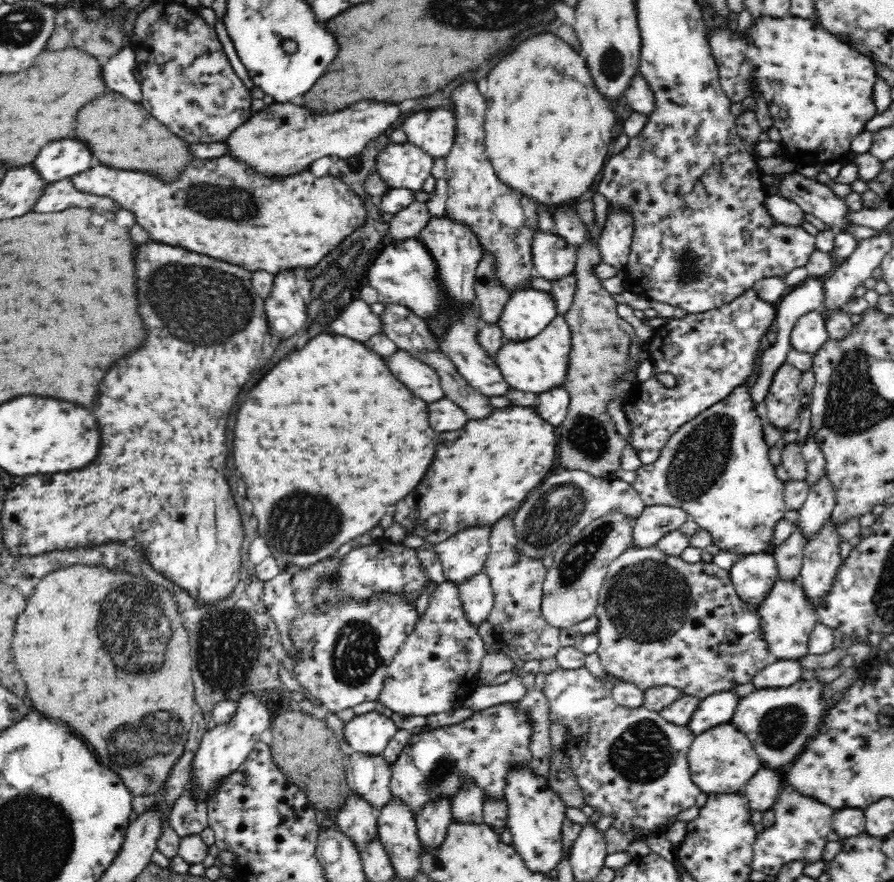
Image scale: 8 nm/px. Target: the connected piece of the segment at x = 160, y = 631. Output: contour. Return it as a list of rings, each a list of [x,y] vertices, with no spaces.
[[[70,566],[64,570],[55,570],[38,582],[40,584],[36,586],[34,594],[28,598],[26,610],[18,616],[12,648],[16,666],[26,680],[28,696],[38,712],[66,722],[82,740],[88,742],[88,748],[96,754],[98,762],[108,768],[112,768],[112,762],[108,760],[110,752],[106,740],[116,730],[116,726],[138,724],[150,712],[168,710],[180,714],[184,708],[186,718],[182,720],[184,724],[192,726],[194,713],[199,707],[195,702],[195,687],[190,678],[188,633],[182,626],[182,617],[176,608],[177,602],[170,591],[140,576],[106,570],[100,566]]]

